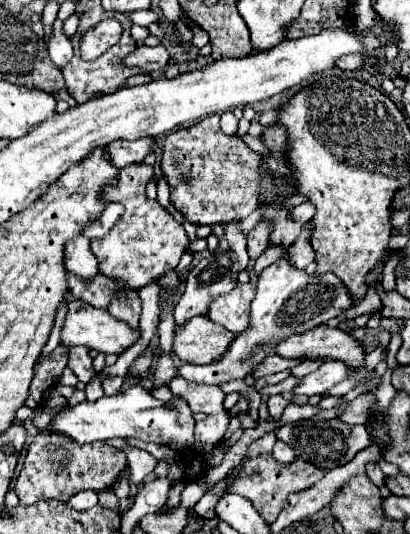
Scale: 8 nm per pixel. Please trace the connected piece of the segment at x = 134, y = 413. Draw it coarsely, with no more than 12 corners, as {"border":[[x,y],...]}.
{"border":[[140,383],[54,415],[78,443],[134,437],[194,451],[186,403]]}

